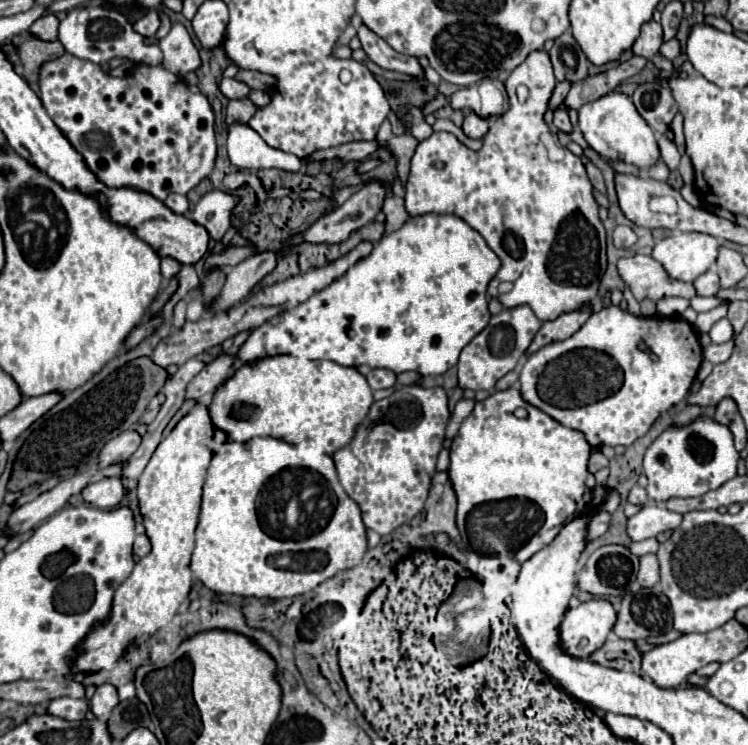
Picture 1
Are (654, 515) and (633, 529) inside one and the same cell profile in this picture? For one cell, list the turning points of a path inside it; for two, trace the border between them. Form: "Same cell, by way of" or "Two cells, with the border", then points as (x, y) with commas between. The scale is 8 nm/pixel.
Same cell, by way of (634, 531)

